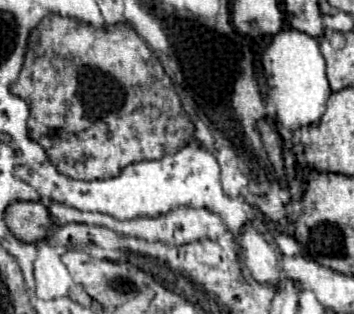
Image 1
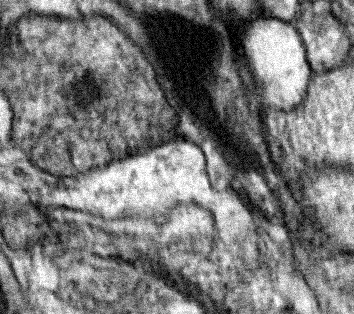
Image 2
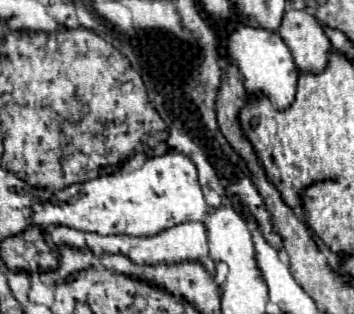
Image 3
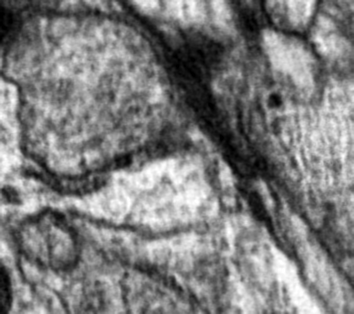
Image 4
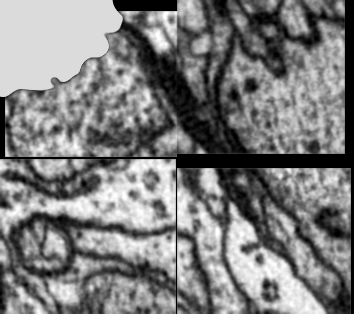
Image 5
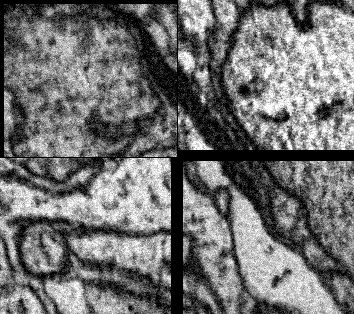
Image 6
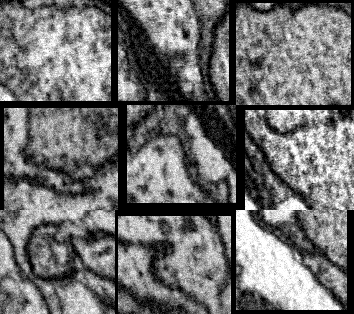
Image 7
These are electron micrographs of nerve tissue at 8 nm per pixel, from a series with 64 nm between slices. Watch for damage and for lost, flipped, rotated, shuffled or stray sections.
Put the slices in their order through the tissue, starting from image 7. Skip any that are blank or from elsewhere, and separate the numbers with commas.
7, 6, 5, 4, 3, 2, 1

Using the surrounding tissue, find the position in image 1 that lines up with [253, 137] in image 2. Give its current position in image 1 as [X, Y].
[268, 148]

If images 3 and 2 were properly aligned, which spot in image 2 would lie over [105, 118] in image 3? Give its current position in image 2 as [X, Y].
[114, 104]

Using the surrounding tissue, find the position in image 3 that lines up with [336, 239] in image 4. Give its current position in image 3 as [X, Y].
[323, 230]

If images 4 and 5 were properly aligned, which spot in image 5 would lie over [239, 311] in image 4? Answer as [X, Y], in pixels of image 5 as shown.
[232, 311]

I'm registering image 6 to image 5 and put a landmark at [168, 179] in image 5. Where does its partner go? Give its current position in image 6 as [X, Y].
[163, 178]

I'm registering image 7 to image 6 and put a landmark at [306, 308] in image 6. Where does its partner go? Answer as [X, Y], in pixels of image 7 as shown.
[294, 300]

